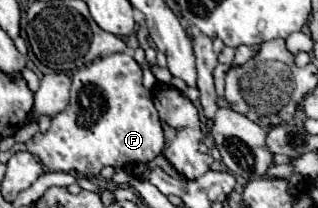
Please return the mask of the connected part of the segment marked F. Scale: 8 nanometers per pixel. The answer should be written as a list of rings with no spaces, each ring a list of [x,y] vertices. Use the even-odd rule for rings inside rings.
[[[113,53],[81,67],[73,75],[67,109],[51,119],[47,133],[35,133],[25,147],[49,171],[73,171],[85,177],[99,177],[107,165],[131,167],[153,161],[165,147],[165,133],[151,91],[143,87],[139,63],[129,53]]]

